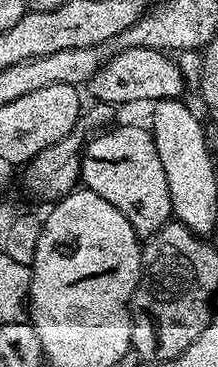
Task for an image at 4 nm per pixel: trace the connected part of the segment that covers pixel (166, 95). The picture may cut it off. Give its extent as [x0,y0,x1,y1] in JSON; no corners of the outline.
[86,47,185,105]

